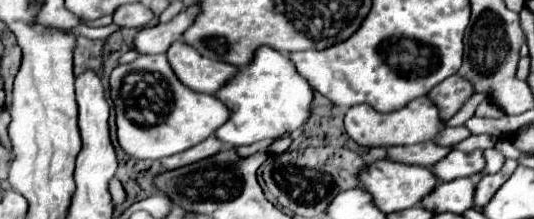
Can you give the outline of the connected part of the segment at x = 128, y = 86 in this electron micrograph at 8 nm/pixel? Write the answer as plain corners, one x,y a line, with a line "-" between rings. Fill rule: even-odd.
141,55
133,63
119,65
111,73
111,99
117,115
117,141
121,149
137,159
161,159
185,151
215,133
229,119
227,107
213,95
187,89
173,73
165,55

